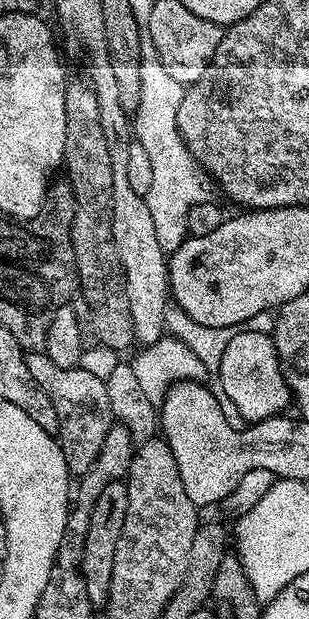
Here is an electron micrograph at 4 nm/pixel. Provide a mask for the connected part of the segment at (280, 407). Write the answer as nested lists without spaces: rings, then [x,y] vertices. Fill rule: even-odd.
[[[238,330],[233,333],[234,337],[226,344],[226,349],[221,350],[216,375],[220,383],[220,389],[224,392],[240,410],[240,414],[246,422],[257,422],[259,420],[267,420],[269,416],[276,416],[287,411],[286,403],[291,403],[292,389],[288,383],[287,373],[282,373],[283,357],[280,355],[279,345],[274,343],[273,335],[269,331],[266,332],[242,332],[246,330]]]

